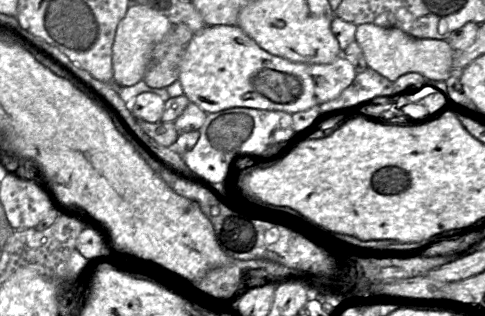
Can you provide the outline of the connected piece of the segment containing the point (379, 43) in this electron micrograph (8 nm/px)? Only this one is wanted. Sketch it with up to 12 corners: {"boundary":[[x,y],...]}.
{"boundary":[[361,24],[354,41],[367,66],[391,82],[407,73],[446,81],[446,40]]}

